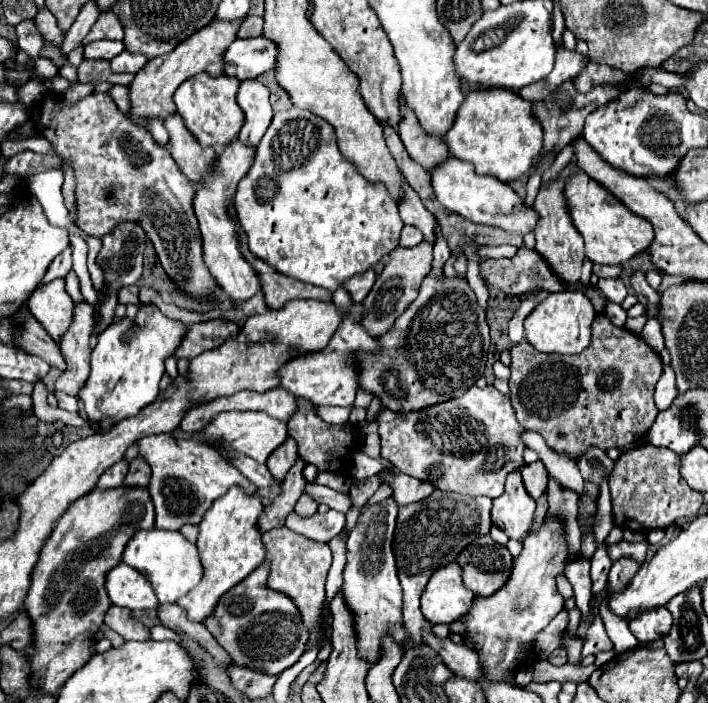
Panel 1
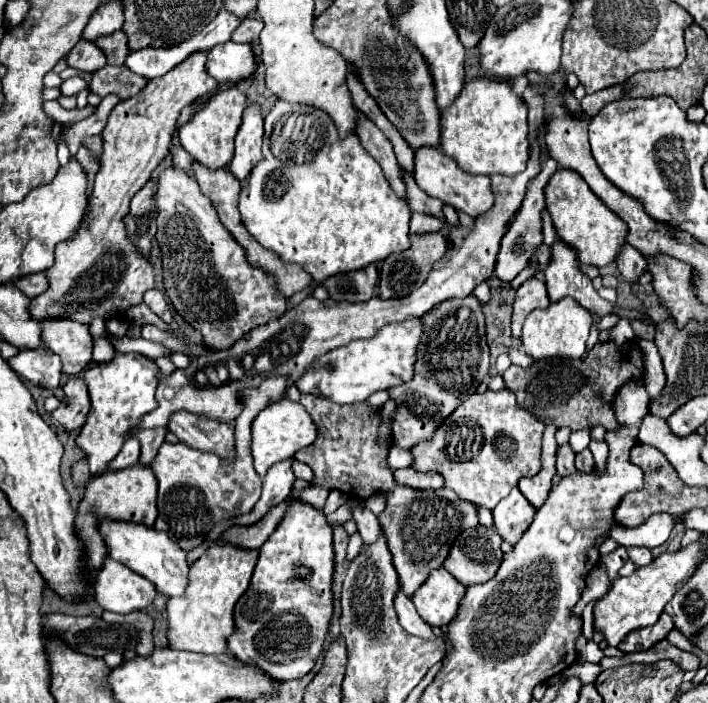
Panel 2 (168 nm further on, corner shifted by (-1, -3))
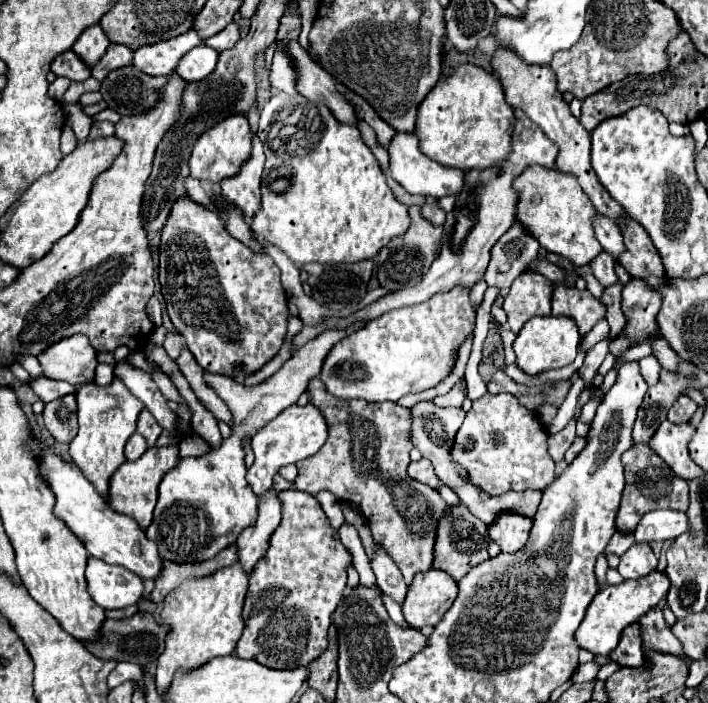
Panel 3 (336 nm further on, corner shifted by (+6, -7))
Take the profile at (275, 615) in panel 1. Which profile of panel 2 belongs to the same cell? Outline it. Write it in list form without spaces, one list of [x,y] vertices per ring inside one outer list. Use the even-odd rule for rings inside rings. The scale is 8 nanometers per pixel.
[[[295,499],[289,505],[283,523],[259,549],[259,563],[255,567],[251,585],[235,603],[235,613],[233,613],[235,631],[227,637],[227,651],[235,659],[261,669],[265,675],[277,681],[291,681],[307,675],[321,653],[327,627],[329,627],[329,619],[333,611],[331,579],[333,579],[333,531],[327,525],[323,511],[317,511],[301,503],[299,499]],[[299,565],[311,569],[309,581],[301,581],[293,575],[293,567]]]

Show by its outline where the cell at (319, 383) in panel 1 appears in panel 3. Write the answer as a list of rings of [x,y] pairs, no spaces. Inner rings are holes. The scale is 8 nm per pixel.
[[[456,285],[424,303],[392,309],[372,319],[366,327],[334,345],[318,377],[340,399],[398,401],[408,393],[426,391],[452,373],[460,345],[474,333],[474,321],[476,311],[470,303],[470,289]]]

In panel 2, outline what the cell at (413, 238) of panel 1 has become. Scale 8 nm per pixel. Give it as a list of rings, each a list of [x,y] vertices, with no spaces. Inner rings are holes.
[[[413,213],[411,223],[409,223],[409,233],[411,235],[425,235],[425,233],[435,233],[441,229],[441,223],[437,219],[425,215],[425,213]]]

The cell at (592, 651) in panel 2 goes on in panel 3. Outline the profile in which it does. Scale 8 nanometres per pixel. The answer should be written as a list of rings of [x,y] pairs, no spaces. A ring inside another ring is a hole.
[[[586,663],[586,665],[580,665],[578,669],[576,669],[576,673],[572,675],[572,683],[586,683],[586,681],[590,681],[590,679],[596,679],[596,673],[598,673],[598,665],[596,663]]]

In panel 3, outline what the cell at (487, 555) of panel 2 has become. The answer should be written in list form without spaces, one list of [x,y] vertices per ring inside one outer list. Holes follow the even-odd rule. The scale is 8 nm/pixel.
[[[466,505],[446,507],[444,515],[436,527],[436,543],[434,543],[434,569],[446,571],[452,579],[460,581],[472,567],[488,559],[488,527],[478,517],[474,517]]]

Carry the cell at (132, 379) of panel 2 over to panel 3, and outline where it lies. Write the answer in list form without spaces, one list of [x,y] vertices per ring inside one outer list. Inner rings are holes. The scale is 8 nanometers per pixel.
[[[114,379],[108,387],[92,383],[80,385],[76,401],[80,429],[74,441],[70,443],[70,455],[72,461],[82,469],[82,473],[96,485],[98,493],[102,497],[108,497],[108,481],[114,475],[114,471],[126,461],[124,445],[136,431],[136,419],[144,409],[144,403],[140,403],[130,391],[126,391],[120,379]]]

